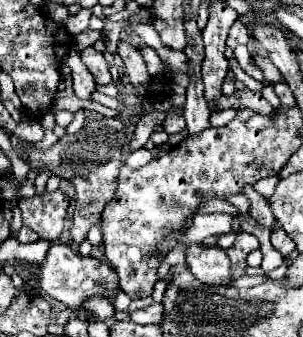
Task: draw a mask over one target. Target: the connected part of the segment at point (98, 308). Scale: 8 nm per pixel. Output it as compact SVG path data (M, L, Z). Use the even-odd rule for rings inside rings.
M105 297L89 299L89 301L85 301L83 307L89 309L89 311L93 311L101 321L113 321L113 317L115 317L115 309L111 307L111 303L105 301Z

